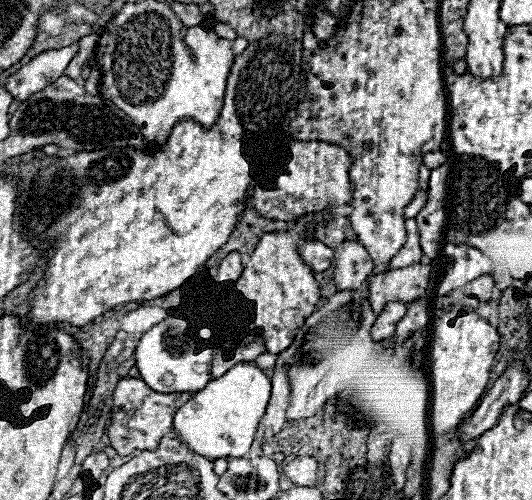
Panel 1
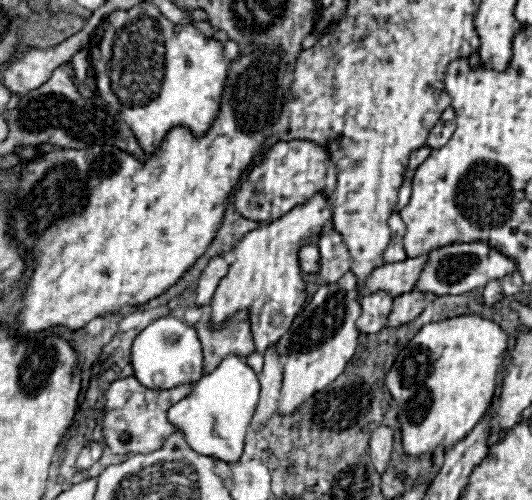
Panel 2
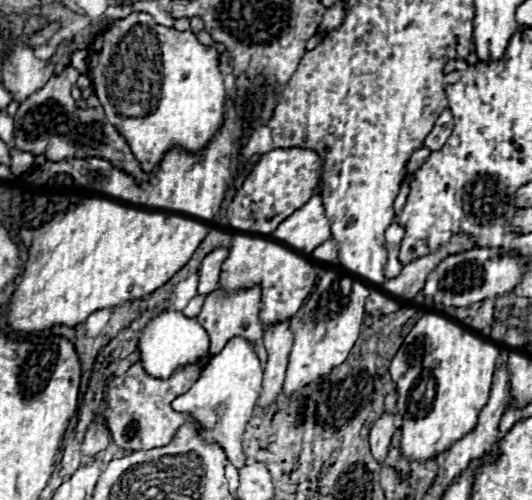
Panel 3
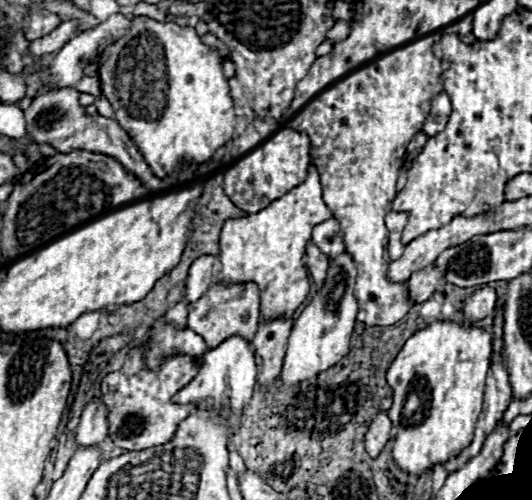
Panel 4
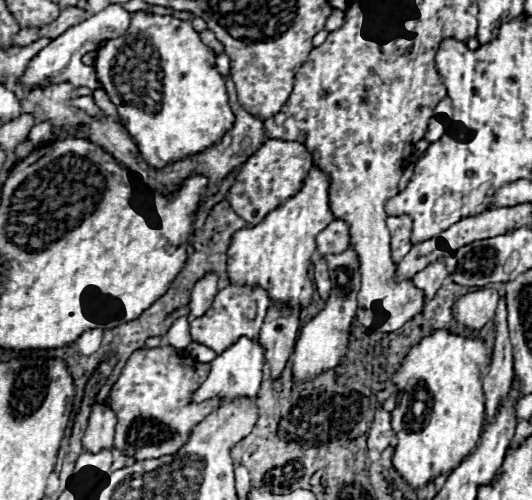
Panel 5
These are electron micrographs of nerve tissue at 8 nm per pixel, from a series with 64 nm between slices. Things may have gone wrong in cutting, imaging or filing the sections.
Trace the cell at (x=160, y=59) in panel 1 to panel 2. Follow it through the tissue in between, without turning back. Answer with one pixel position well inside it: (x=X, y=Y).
(x=158, y=80)

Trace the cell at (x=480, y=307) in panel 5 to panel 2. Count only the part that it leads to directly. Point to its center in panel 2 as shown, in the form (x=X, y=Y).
(x=493, y=293)

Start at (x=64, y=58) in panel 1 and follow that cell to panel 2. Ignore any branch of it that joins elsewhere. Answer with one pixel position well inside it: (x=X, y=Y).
(x=36, y=67)

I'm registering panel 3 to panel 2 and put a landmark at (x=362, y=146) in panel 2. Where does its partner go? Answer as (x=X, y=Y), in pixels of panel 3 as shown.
(x=360, y=152)

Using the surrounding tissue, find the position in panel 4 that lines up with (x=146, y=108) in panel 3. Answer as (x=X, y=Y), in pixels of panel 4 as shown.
(x=154, y=108)

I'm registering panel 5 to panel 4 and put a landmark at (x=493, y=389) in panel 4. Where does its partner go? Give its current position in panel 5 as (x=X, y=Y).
(x=494, y=392)

